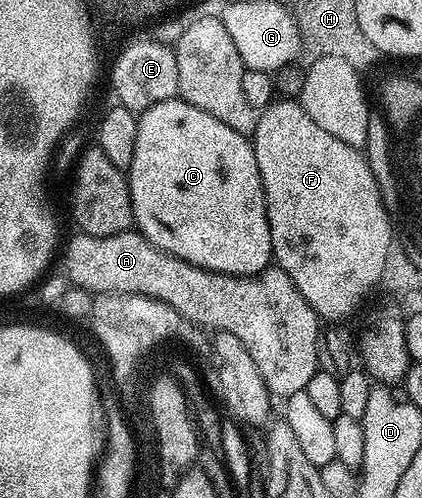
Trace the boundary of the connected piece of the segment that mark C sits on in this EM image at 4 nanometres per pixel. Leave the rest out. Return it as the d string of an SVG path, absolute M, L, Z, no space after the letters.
M178 97L169 101L161 101L149 109L145 109L138 116L137 149L133 149L133 161L129 168L129 182L131 185L131 204L133 205L134 226L140 235L145 236L157 249L169 253L186 263L192 263L206 271L216 271L222 275L259 275L266 267L272 266L271 234L269 233L269 217L267 216L267 202L263 192L261 173L257 169L255 144L250 138L237 129L229 129L229 125L217 121L217 117L209 117L197 105L189 105Z

